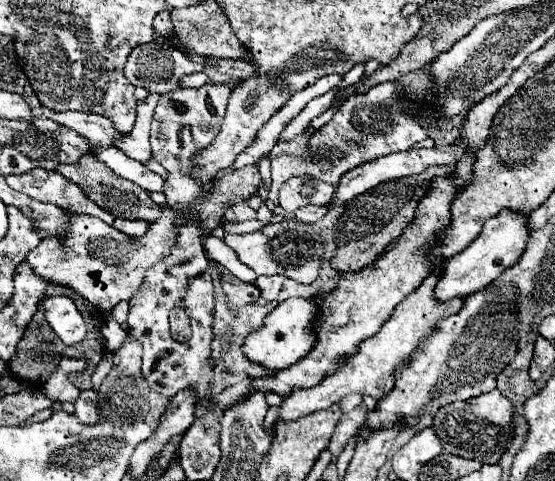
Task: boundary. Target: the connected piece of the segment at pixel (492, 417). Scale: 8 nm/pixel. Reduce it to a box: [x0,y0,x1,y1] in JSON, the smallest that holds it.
[432,389,514,465]

